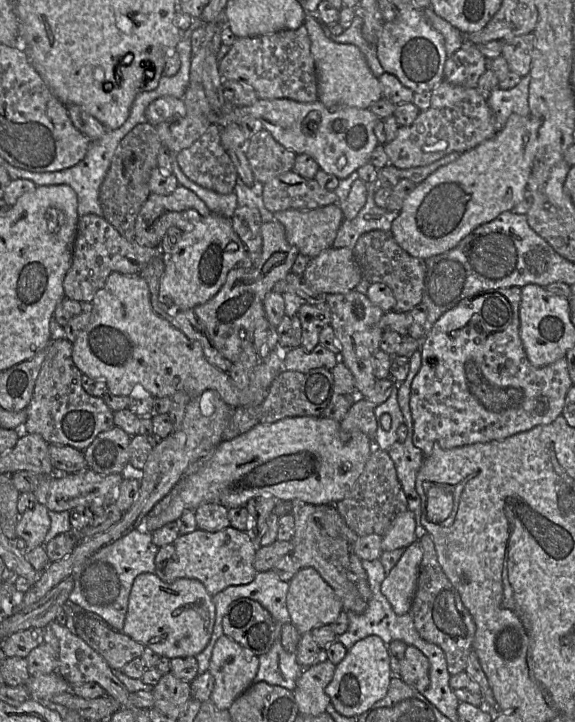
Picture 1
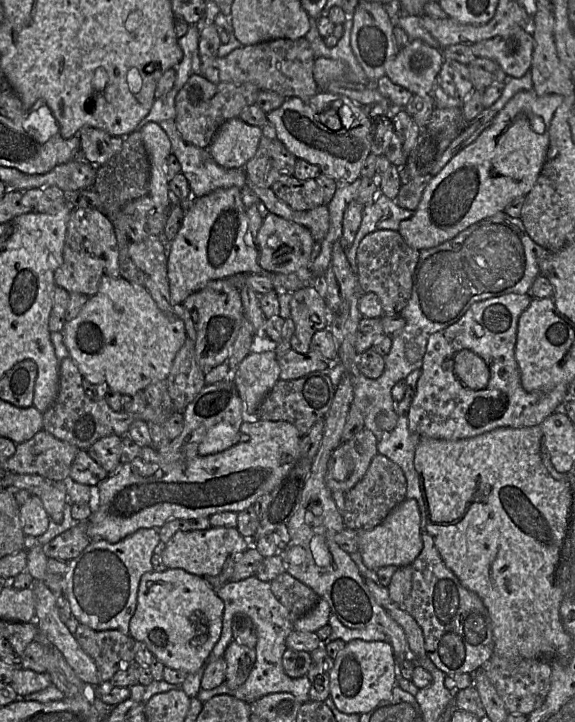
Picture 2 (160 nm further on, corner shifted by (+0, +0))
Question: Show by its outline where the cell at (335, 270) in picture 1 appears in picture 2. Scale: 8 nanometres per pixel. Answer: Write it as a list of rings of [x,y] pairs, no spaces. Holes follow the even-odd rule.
[[[230,187],[230,188],[220,188],[216,189],[213,192],[199,197],[199,198],[191,198],[189,201],[186,202],[186,209],[183,217],[183,221],[181,224],[180,229],[178,230],[178,233],[176,234],[175,238],[168,244],[168,252],[167,252],[167,278],[169,283],[169,293],[170,298],[173,303],[175,304],[181,304],[190,294],[202,289],[209,281],[213,280],[219,280],[219,279],[227,279],[233,275],[236,274],[265,274],[268,275],[271,278],[272,284],[274,286],[274,289],[279,292],[294,292],[298,289],[301,289],[308,285],[314,285],[319,286],[319,278],[316,278],[312,271],[307,269],[307,271],[298,271],[295,273],[290,274],[282,274],[282,273],[267,273],[265,272],[261,266],[258,263],[259,258],[259,250],[255,244],[255,241],[253,240],[253,237],[249,231],[249,221],[246,214],[246,206],[244,205],[242,201],[242,195],[241,195],[241,189],[237,187]]]

